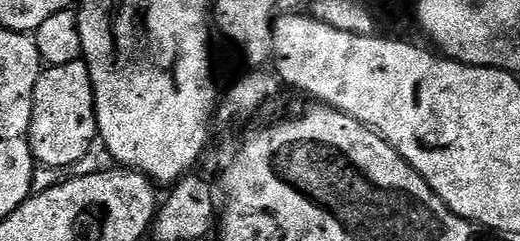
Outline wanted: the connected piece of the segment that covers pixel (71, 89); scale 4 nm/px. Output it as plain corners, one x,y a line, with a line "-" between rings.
83,61
41,70
34,85
32,124
28,140
32,158
40,167
72,167
88,155
92,142
97,142
96,98
88,66

